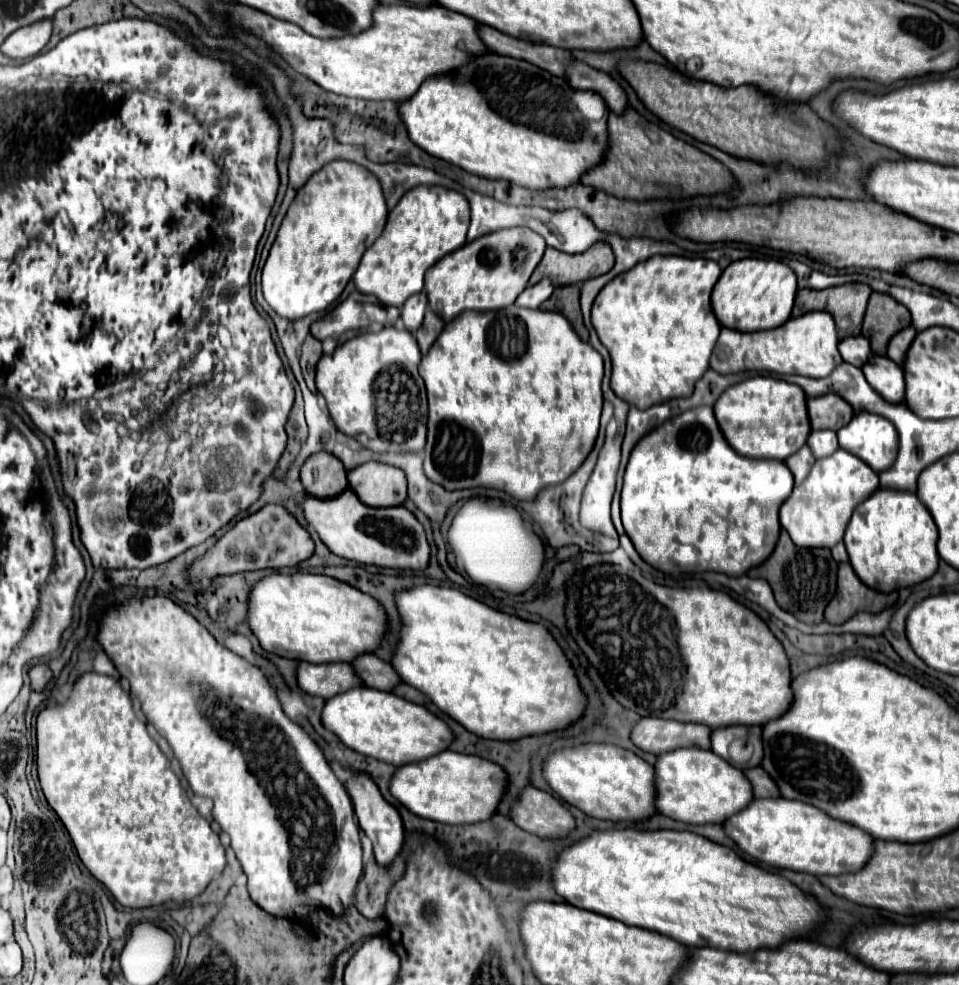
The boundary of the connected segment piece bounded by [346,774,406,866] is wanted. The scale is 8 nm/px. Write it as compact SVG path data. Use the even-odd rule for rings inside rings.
M354 774L346 788L350 792L350 798L352 798L352 804L354 804L354 812L356 812L358 824L360 824L360 828L366 832L366 836L374 844L376 862L380 866L390 866L392 860L400 856L402 846L404 846L404 838L406 838L404 826L402 826L402 818L400 818L398 810L382 798L380 790L372 782L372 778L368 778L368 774Z

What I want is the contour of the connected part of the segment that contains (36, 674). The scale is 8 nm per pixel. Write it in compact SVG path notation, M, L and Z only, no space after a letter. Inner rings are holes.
M38 664L38 666L30 668L30 680L32 680L32 690L42 692L42 690L46 690L48 682L52 680L52 672L46 664Z

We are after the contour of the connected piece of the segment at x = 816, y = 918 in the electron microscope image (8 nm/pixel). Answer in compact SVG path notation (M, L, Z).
M622 828L622 830L594 830L592 834L580 838L578 842L574 842L572 846L564 848L560 854L556 854L552 858L552 886L556 890L556 894L560 898L564 898L564 902L574 904L576 908L584 908L590 912L598 912L604 916L610 916L614 920L620 920L628 926L638 926L644 930L652 930L664 936L674 938L676 942L684 944L684 946L710 946L710 948L722 948L722 950L738 950L738 952L750 952L756 948L776 948L786 940L804 936L810 932L810 928L814 924L818 924L824 916L824 910L818 906L818 902L804 894L800 888L796 888L794 884L790 884L786 878L778 876L778 874L770 874L764 872L762 868L744 862L732 848L720 846L704 836L692 834L692 832L678 832L678 830L636 830L636 828Z

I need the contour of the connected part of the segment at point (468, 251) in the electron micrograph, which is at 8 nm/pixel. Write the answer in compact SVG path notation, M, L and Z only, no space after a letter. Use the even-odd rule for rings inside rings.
M530 228L496 230L464 244L462 248L440 258L426 272L424 288L432 312L436 312L444 322L450 322L466 310L488 312L514 304L536 264L540 262L544 250L546 242Z

